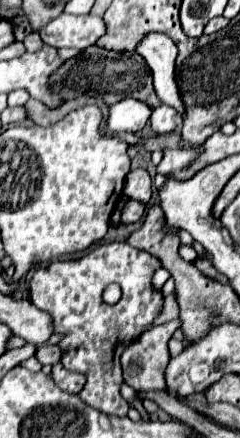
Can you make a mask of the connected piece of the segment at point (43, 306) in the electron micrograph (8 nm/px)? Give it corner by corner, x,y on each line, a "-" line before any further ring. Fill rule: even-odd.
110,242
110,244
102,244
96,246
92,252
88,252
84,258
80,260
68,260
68,262
52,262
48,268
36,268
32,272
30,278
30,296
32,296
32,304
44,312
48,312
54,318
54,328
58,334
64,334
60,348
64,352
62,356
62,366
74,372
80,372
86,376
86,386
80,392
80,398
102,410
104,414
110,416
126,416
128,412
128,402
120,396
120,384
122,380
122,368
120,368
120,354
126,346
130,346
144,330
146,326
152,324
152,320
160,314
162,310
162,294
152,290
152,274
154,270
160,268
160,262
138,250
132,248
126,242
-
110,282
118,282
122,286
122,298
118,304
108,306
102,302
102,290
110,284

